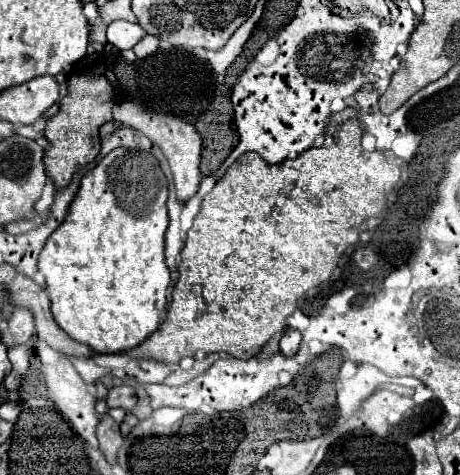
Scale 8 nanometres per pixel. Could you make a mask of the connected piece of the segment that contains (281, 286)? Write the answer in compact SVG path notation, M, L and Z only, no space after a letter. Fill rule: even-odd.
M346 107L346 109L330 115L326 131L324 131L324 145L322 147L312 147L312 149L304 151L302 155L298 155L292 161L282 161L282 163L276 163L276 165L268 165L260 155L244 153L226 171L226 175L214 185L214 189L202 201L202 209L200 209L198 217L194 219L194 225L188 231L188 237L186 237L186 245L184 245L182 253L180 253L180 261L178 261L178 275L180 277L176 281L176 287L174 287L174 293L172 293L172 301L168 305L168 311L166 311L166 317L164 317L162 325L146 341L142 341L140 345L136 345L136 347L132 347L128 351L122 351L122 353L130 355L134 359L154 359L154 361L160 361L160 363L166 363L166 365L180 363L182 357L194 357L198 351L204 351L204 353L220 353L220 351L224 351L224 353L228 353L232 357L238 357L238 359L250 359L274 333L284 331L286 329L286 317L296 309L298 299L310 287L316 287L316 285L320 285L322 281L326 281L330 277L330 273L336 267L340 255L346 251L348 245L354 245L358 241L360 233L366 229L368 219L382 213L382 209L386 207L386 197L384 195L400 179L402 161L390 151L374 151L372 155L364 153L364 149L360 145L360 135L362 135L362 125L358 121L358 111Z

